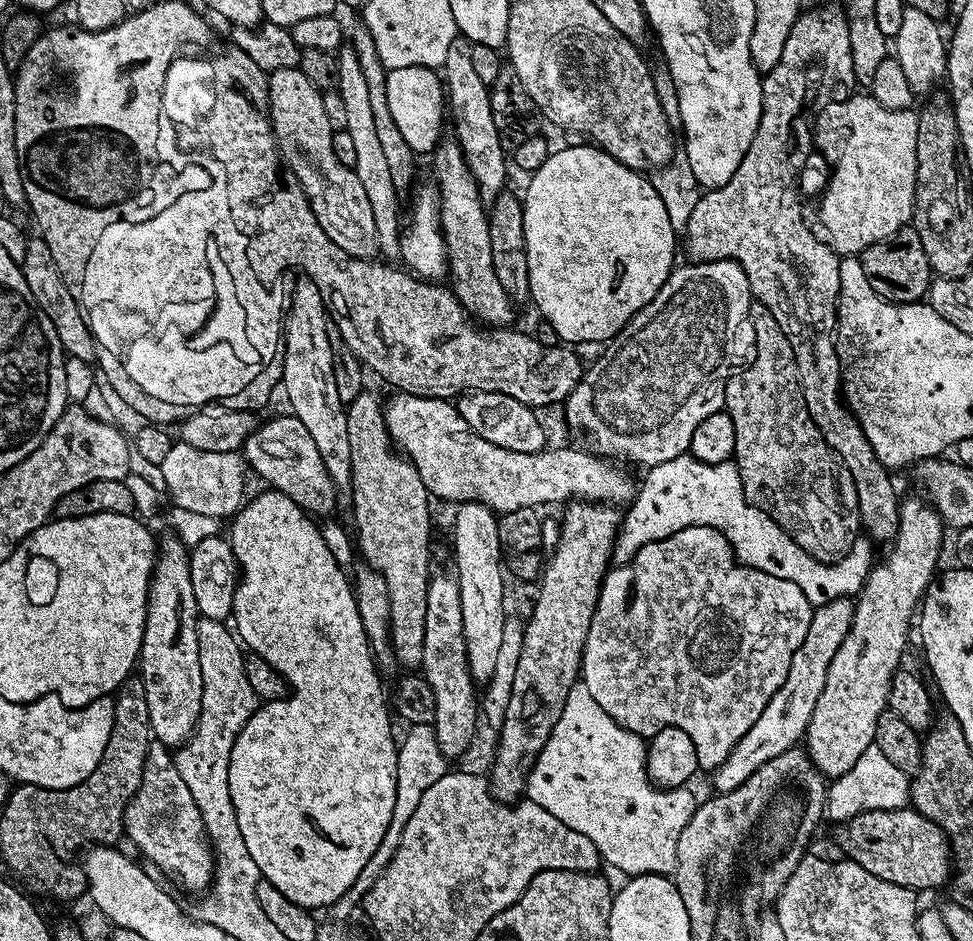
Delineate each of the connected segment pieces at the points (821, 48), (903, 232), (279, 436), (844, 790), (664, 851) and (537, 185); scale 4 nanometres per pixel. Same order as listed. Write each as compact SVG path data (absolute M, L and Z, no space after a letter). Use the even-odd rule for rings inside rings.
M839 3L819 4L801 11L790 30L790 38L786 38L786 47L782 49L782 58L778 58L778 66L763 77L762 118L754 134L754 142L750 142L750 150L746 150L746 158L742 158L738 170L734 170L734 178L730 178L726 186L701 195L686 229L688 252L692 255L689 257L696 262L737 260L742 270L746 270L753 297L759 303L774 306L776 320L790 338L824 336L827 332L829 335L836 326L836 299L840 293L841 257L837 256L831 244L808 229L804 212L800 209L800 196L796 193L796 175L808 151L814 148L808 107L811 104L823 106L829 100L840 104L853 95L857 87L854 62L850 58L850 30L844 9Z
M915 227L899 228L890 238L874 242L874 246L860 253L859 258L862 270L866 270L866 282L874 286L883 300L888 300L891 304L914 304L927 297L934 273L926 258L926 250L922 250L922 238L918 238Z
M285 414L263 424L264 421L248 435L242 449L243 458L251 471L258 473L278 493L333 491L334 485L324 465L322 454L318 446L314 446L310 430L302 426L297 416ZM280 440L284 440L284 448L276 448Z
M872 743L869 748L862 750L862 758L846 770L846 774L835 777L828 784L828 802L826 816L830 821L843 822L870 810L894 810L905 807L910 800L910 780L878 746Z
M582 682L570 690L562 718L550 734L546 746L536 756L536 762L528 773L527 799L542 810L550 810L558 822L566 822L570 830L586 834L594 846L598 846L600 859L605 865L625 872L625 877L668 874L676 867L678 838L686 830L686 822L696 813L698 799L691 787L661 788L648 778L648 744L645 737L623 728L610 714L606 714L590 690Z
M588 146L592 148L564 148L561 152L553 151L546 162L542 162L542 166L537 172L531 173L528 184L528 193L523 193L522 203L524 206L524 249L526 250L526 262L528 263L528 295L531 303L536 303L536 308L542 315L548 319L548 324L552 328L557 328L560 331L561 341L576 342L572 340L584 340L587 336L600 336L603 332L611 333L613 329L621 329L626 327L632 320L633 316L637 316L645 306L651 302L658 294L658 290L668 280L668 276L672 273L676 260L676 240L678 233L674 230L674 226L670 226L670 214L666 214L666 206L662 206L662 198L658 198L658 190L654 190L651 179L647 175L641 174L637 169L627 168L622 162L618 162L608 152L599 146Z

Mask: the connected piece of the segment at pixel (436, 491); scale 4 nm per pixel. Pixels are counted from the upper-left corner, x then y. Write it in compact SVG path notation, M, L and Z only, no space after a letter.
M396 394L392 401L386 404L386 419L389 437L402 447L405 457L418 470L422 482L428 487L429 493L436 499L456 500L455 502L479 502L487 505L493 512L503 514L518 510L520 507L542 508L544 504L562 502L568 498L602 504L620 499L625 492L633 495L635 483L626 483L623 474L607 459L578 448L554 448L542 452L515 452L487 444L482 437L475 435L466 424L457 405L443 397L409 396Z

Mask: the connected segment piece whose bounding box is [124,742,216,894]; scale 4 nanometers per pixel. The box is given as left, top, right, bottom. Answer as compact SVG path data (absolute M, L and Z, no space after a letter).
M152 742L148 745L142 782L124 811L124 836L138 851L144 852L146 859L161 868L174 883L181 884L186 891L204 894L211 889L216 875L216 858L211 843L206 842L202 814L198 810L198 802L194 802L194 794L190 794L186 782L182 782L182 774L178 770L173 753L164 744Z

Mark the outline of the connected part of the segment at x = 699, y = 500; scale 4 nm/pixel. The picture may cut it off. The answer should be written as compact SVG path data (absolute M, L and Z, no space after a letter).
M685 454L670 462L651 465L645 472L648 473L644 476L644 485L639 485L636 505L629 510L624 529L621 532L619 529L615 537L617 553L627 548L635 550L652 540L664 539L684 527L710 526L724 533L740 563L766 574L774 574L777 578L789 579L802 588L803 594L814 606L855 597L868 581L868 573L874 567L874 544L871 539L853 539L850 549L835 562L816 559L804 552L802 546L792 540L787 530L763 507L744 501L744 479L740 477L735 463L707 464Z

